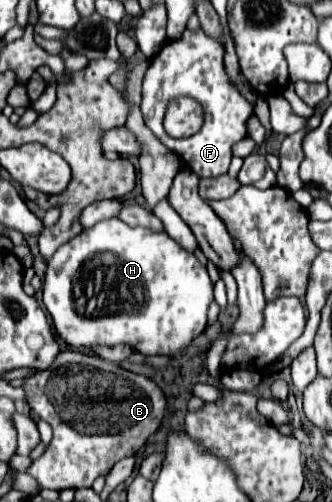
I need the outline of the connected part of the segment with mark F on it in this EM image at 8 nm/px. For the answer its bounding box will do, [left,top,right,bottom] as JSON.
[142,30,254,178]

